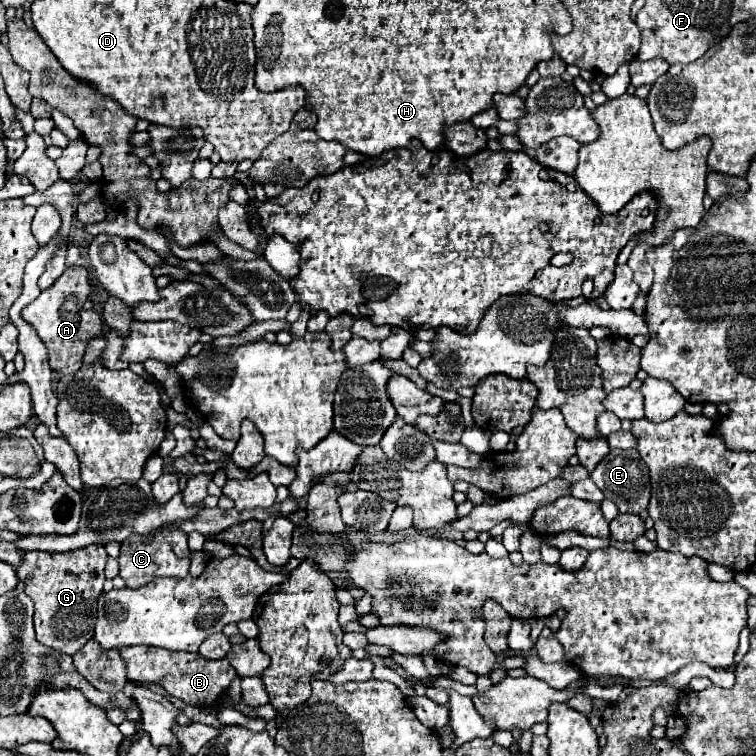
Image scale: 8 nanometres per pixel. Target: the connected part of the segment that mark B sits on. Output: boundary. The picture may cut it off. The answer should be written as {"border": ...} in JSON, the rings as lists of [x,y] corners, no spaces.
{"border":[[[131,646],[121,650],[127,662],[127,678],[141,684],[161,684],[169,696],[183,700],[189,706],[215,708],[219,698],[227,692],[237,672],[229,666],[227,658],[207,660],[201,654],[191,652],[173,652],[155,646]]]}

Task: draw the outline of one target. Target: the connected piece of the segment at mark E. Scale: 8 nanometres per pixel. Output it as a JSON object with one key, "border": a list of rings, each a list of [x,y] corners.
{"border":[[[615,448],[615,450],[611,450],[597,464],[595,472],[591,474],[591,480],[599,486],[599,490],[605,494],[605,498],[609,498],[611,502],[615,502],[615,506],[619,508],[621,514],[641,514],[649,506],[651,476],[649,476],[649,468],[641,460],[637,448],[631,448],[631,450]]]}

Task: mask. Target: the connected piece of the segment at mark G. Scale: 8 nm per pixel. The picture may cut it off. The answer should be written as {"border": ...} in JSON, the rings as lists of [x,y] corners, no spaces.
{"border":[[[93,544],[67,554],[27,552],[23,562],[15,568],[17,578],[25,584],[27,596],[35,602],[35,632],[37,640],[49,648],[73,656],[95,634],[97,598],[103,594],[107,552],[103,546]]]}

